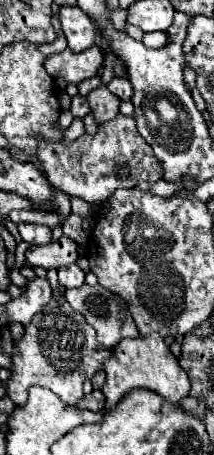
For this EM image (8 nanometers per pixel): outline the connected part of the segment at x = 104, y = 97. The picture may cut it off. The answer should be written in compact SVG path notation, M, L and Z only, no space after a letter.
M99 86L89 92L87 102L91 104L91 114L99 126L119 114L119 98L113 96L107 86Z

